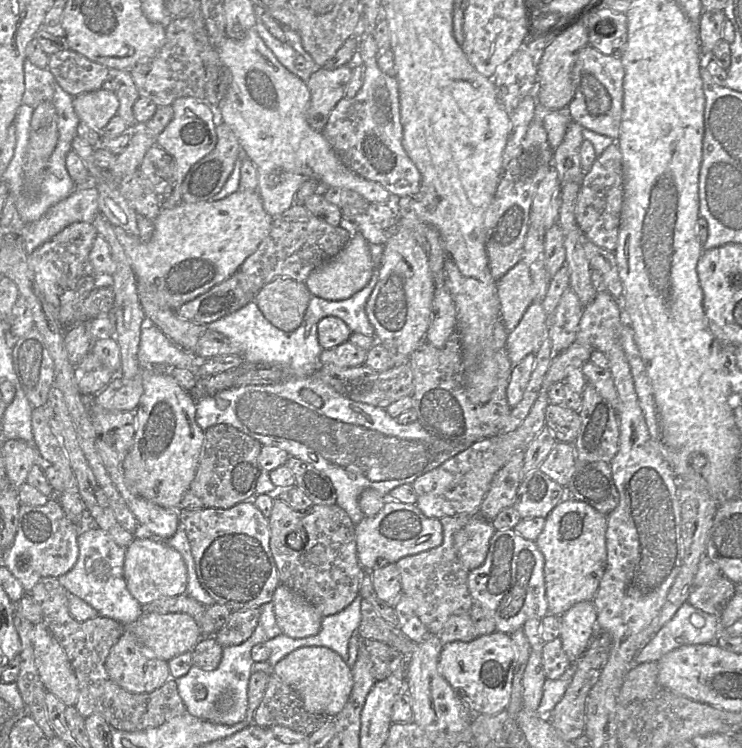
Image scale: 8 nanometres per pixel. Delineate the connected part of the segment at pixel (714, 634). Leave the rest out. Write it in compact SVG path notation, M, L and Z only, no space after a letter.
M686 601L640 649L634 665L657 663L662 656L684 645L716 643L719 632L719 617L707 614Z

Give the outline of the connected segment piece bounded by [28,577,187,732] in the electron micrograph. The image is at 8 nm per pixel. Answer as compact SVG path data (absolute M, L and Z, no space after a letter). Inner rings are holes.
M41 578L28 594L40 606L42 622L63 648L74 670L78 680L78 697L74 706L82 717L98 715L114 729L138 732L156 728L187 712L178 694L175 679L169 678L150 693L130 693L109 678L105 661L124 632L123 624L103 616L85 621L75 620L69 612L67 590L57 578Z

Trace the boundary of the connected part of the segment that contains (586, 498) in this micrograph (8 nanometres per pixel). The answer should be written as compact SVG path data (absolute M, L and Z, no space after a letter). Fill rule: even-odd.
M576 461L566 487L572 498L587 503L606 516L619 503L619 494L613 482L610 464L603 461Z

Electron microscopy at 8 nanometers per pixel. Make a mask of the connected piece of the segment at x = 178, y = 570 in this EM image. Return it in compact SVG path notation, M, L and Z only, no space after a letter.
M135 538L126 548L124 579L129 593L140 605L186 594L186 565L181 554L164 540Z

